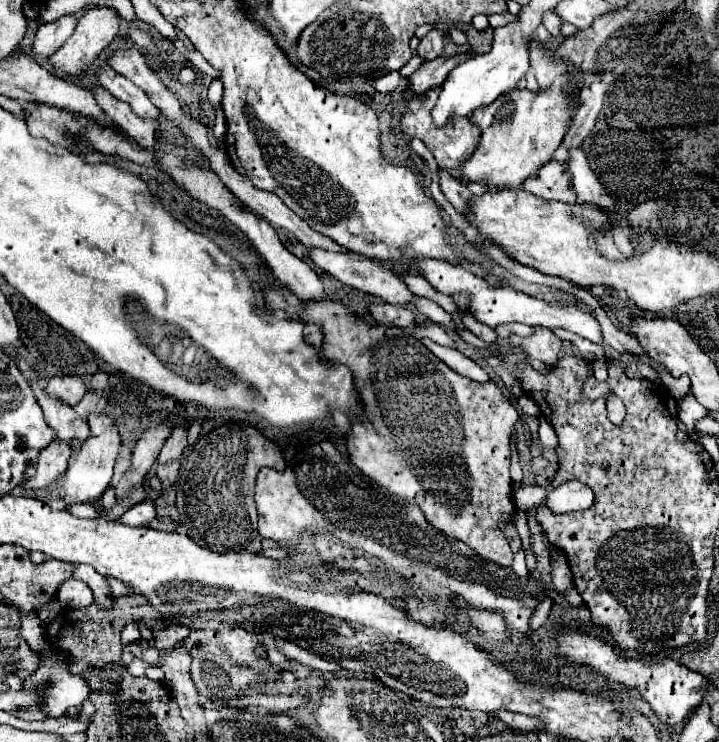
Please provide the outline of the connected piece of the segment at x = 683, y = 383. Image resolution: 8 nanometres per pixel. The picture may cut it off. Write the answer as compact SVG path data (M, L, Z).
M654 362L654 369L660 376L663 386L672 394L672 397L677 400L682 400L690 390L689 377L674 378L667 369L660 364Z

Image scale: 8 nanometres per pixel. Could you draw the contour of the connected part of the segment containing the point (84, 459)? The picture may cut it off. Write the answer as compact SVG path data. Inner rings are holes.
M90 414L90 438L82 446L74 446L68 470L62 476L62 500L66 506L82 504L82 502L96 502L102 492L110 486L114 476L114 466L120 450L120 434L114 428L112 420L104 414Z

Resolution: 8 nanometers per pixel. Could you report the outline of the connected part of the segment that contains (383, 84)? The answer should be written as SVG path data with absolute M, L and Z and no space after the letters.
M388 72L386 76L382 76L382 78L378 78L378 80L374 82L374 88L376 88L378 92L394 92L394 90L398 88L400 80L402 80L400 72Z

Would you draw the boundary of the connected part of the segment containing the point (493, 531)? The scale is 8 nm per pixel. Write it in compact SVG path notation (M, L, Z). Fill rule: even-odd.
M310 302L306 306L302 306L302 320L304 322L316 322L322 326L322 332L324 332L324 348L322 348L322 354L326 360L332 360L332 362L338 362L338 364L344 364L352 370L352 376L354 376L354 382L356 382L356 388L364 400L364 410L366 410L366 422L352 422L352 432L350 432L350 440L348 440L348 454L350 454L350 460L352 464L364 474L368 476L370 480L374 480L376 484L380 484L384 490L388 490L390 494L396 494L400 496L402 500L408 500L410 504L418 506L428 524L438 528L442 534L454 538L454 540L462 540L466 542L474 552L478 552L478 556L494 562L494 564L500 564L500 566L510 566L512 560L514 560L514 552L510 548L510 542L504 534L504 530L500 528L500 522L504 524L512 524L514 520L514 512L516 512L516 504L514 504L514 498L512 498L512 480L510 480L510 450L508 450L508 444L510 444L510 432L514 428L514 422L518 420L518 412L514 408L514 404L500 392L500 388L488 380L486 384L478 384L470 378L464 378L460 374L456 374L454 370L450 370L442 360L438 360L420 340L416 342L414 336L406 334L402 328L396 328L396 326L370 326L370 324L364 324L360 318L356 318L346 306L342 304L336 304L336 302Z

